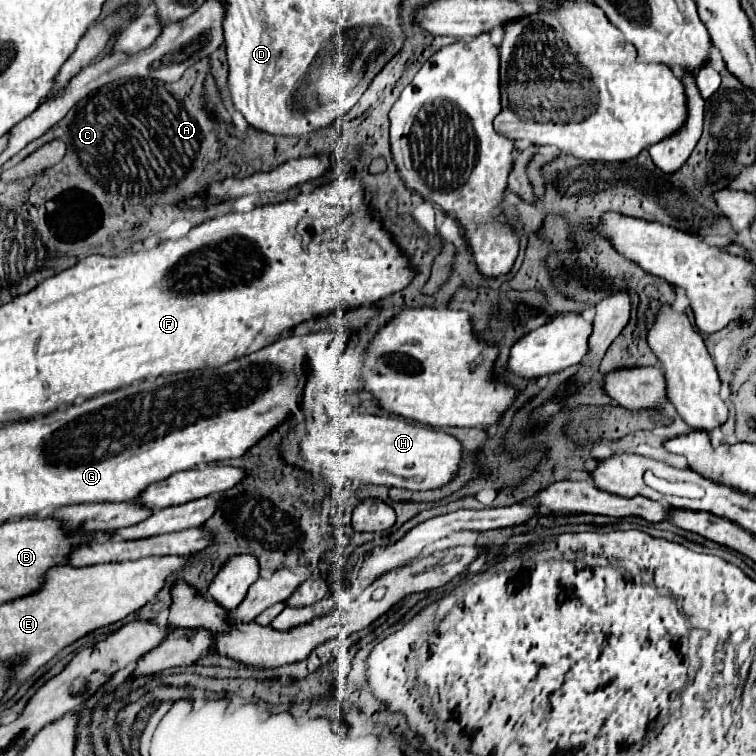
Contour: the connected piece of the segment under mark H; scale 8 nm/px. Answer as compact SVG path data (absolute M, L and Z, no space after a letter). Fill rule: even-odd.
M353 413L347 417L335 415L315 415L313 421L307 423L307 433L301 441L301 455L309 461L309 465L327 473L329 479L351 479L357 483L375 483L387 487L399 487L409 491L431 491L453 481L463 465L463 447L459 439L449 435L443 429L435 429L429 425L421 425L417 421L383 417L383 415L361 415Z

